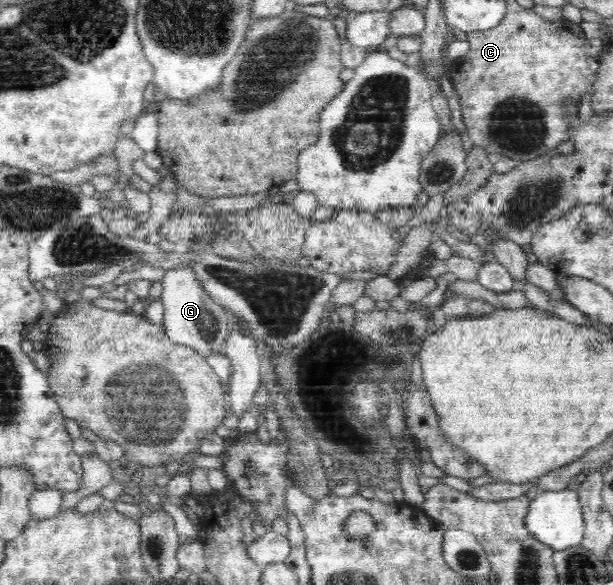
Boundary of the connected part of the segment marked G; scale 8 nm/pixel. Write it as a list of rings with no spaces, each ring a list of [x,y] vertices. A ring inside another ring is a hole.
[[[191,267],[170,269],[164,273],[161,282],[164,287],[160,297],[165,310],[163,326],[172,342],[191,346],[204,358],[210,354],[223,353],[224,343],[232,331],[231,314],[208,295],[193,269]]]

